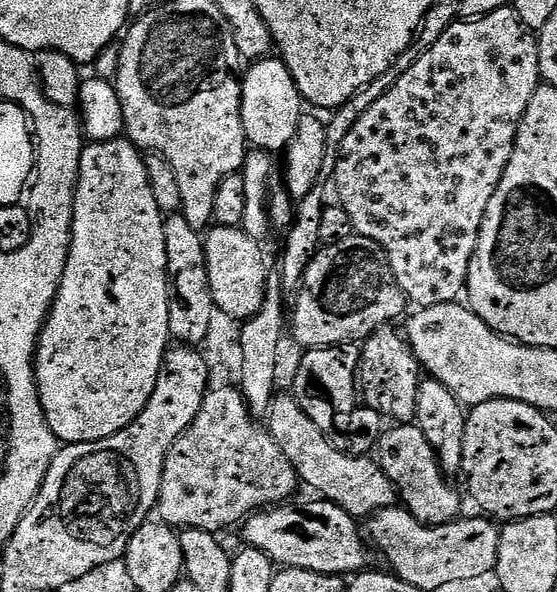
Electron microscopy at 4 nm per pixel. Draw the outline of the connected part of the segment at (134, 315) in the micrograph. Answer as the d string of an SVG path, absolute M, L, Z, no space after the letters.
M129 139L116 141L96 141L90 143L82 161L82 185L78 185L78 200L74 204L74 222L70 232L70 250L64 267L64 275L60 279L60 287L56 299L52 303L42 334L38 336L38 348L34 358L34 380L38 382L38 398L46 416L46 425L59 442L67 445L88 443L108 439L116 435L124 427L128 427L144 411L148 399L152 399L152 391L156 387L156 379L160 375L162 362L166 360L172 345L170 320L168 319L168 251L164 247L164 231L166 223L164 214L156 205L156 198L149 183L148 171L143 154Z

